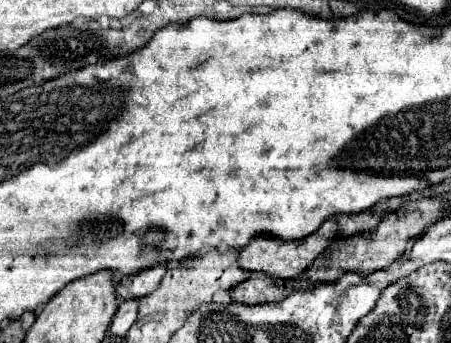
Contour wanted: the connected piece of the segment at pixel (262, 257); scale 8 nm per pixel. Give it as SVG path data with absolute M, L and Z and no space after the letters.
M326 220L314 234L310 234L302 240L294 240L294 242L282 242L282 240L274 240L268 236L258 236L246 248L240 250L240 266L244 270L264 272L264 274L270 274L274 278L284 278L284 280L298 278L306 270L306 266L310 266L330 246L330 242L338 236L338 232L340 232L338 222Z

